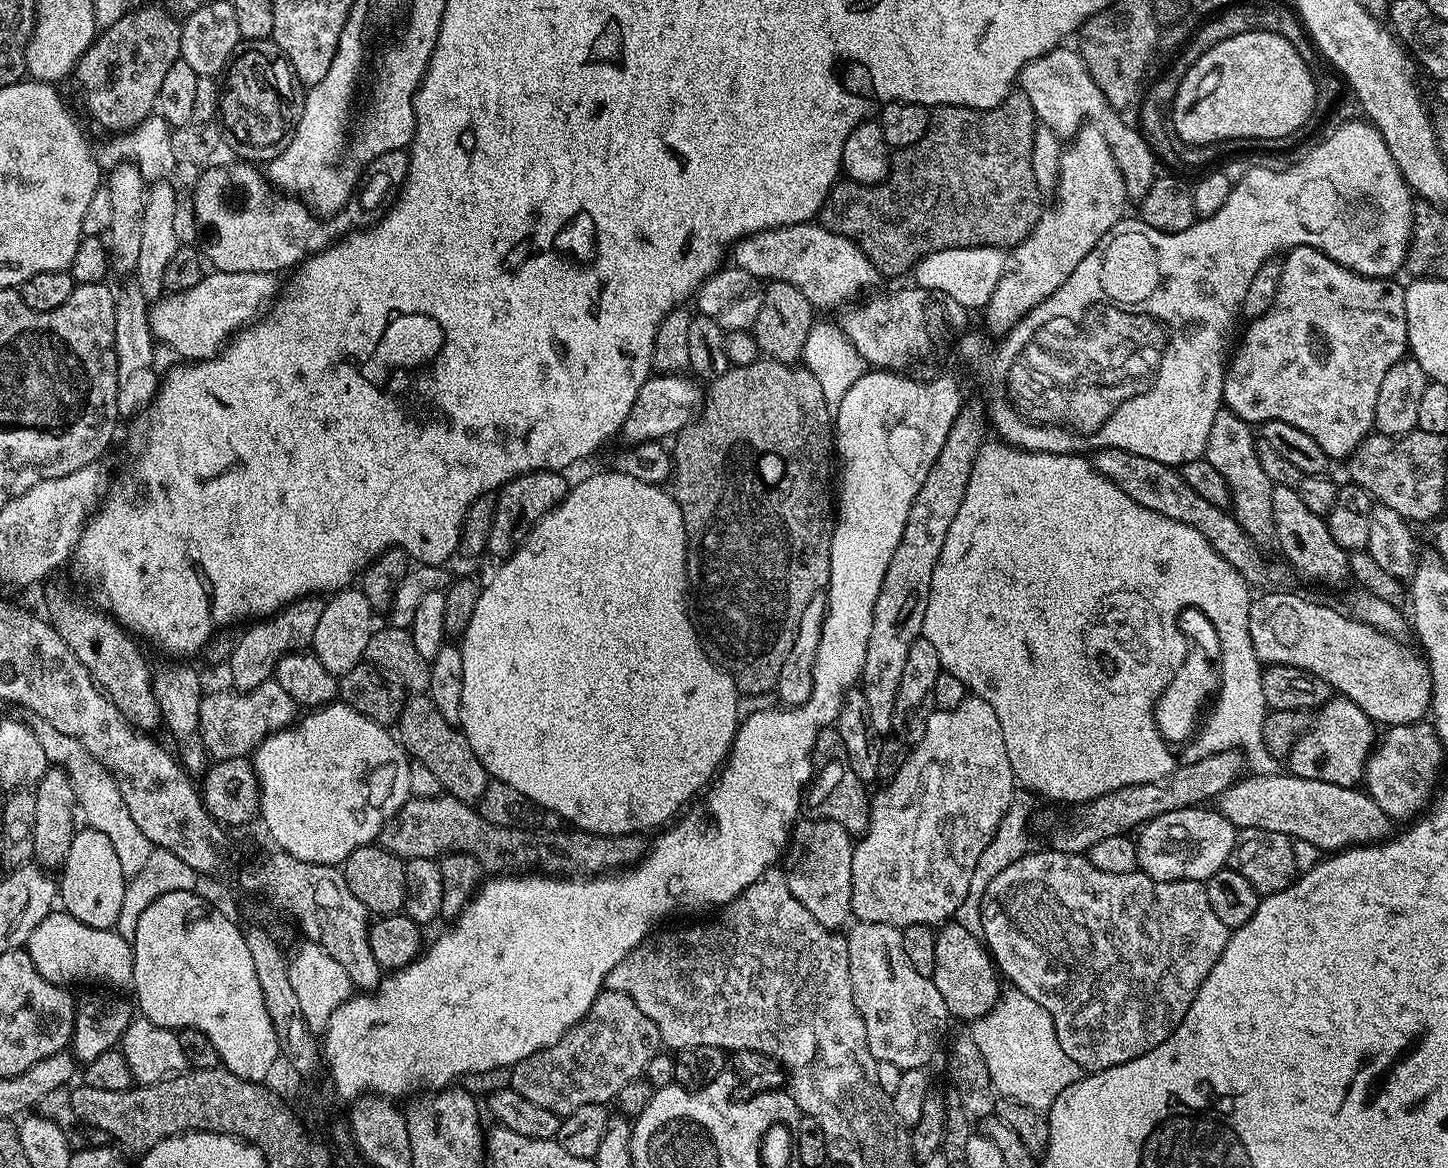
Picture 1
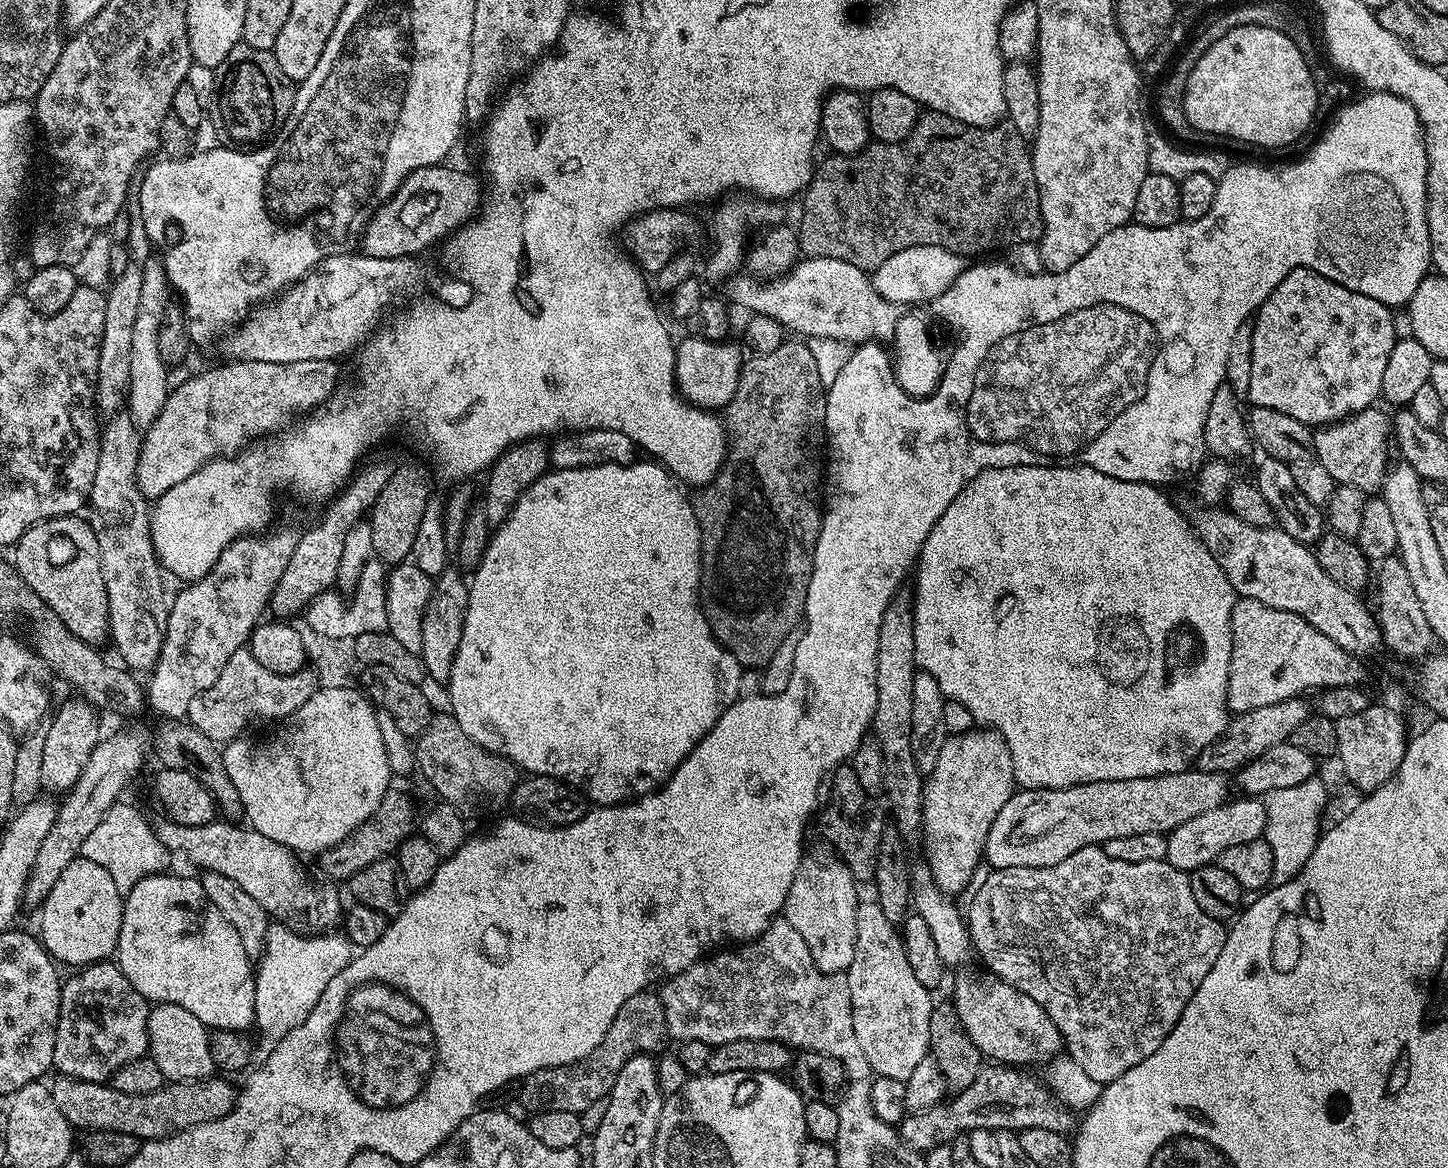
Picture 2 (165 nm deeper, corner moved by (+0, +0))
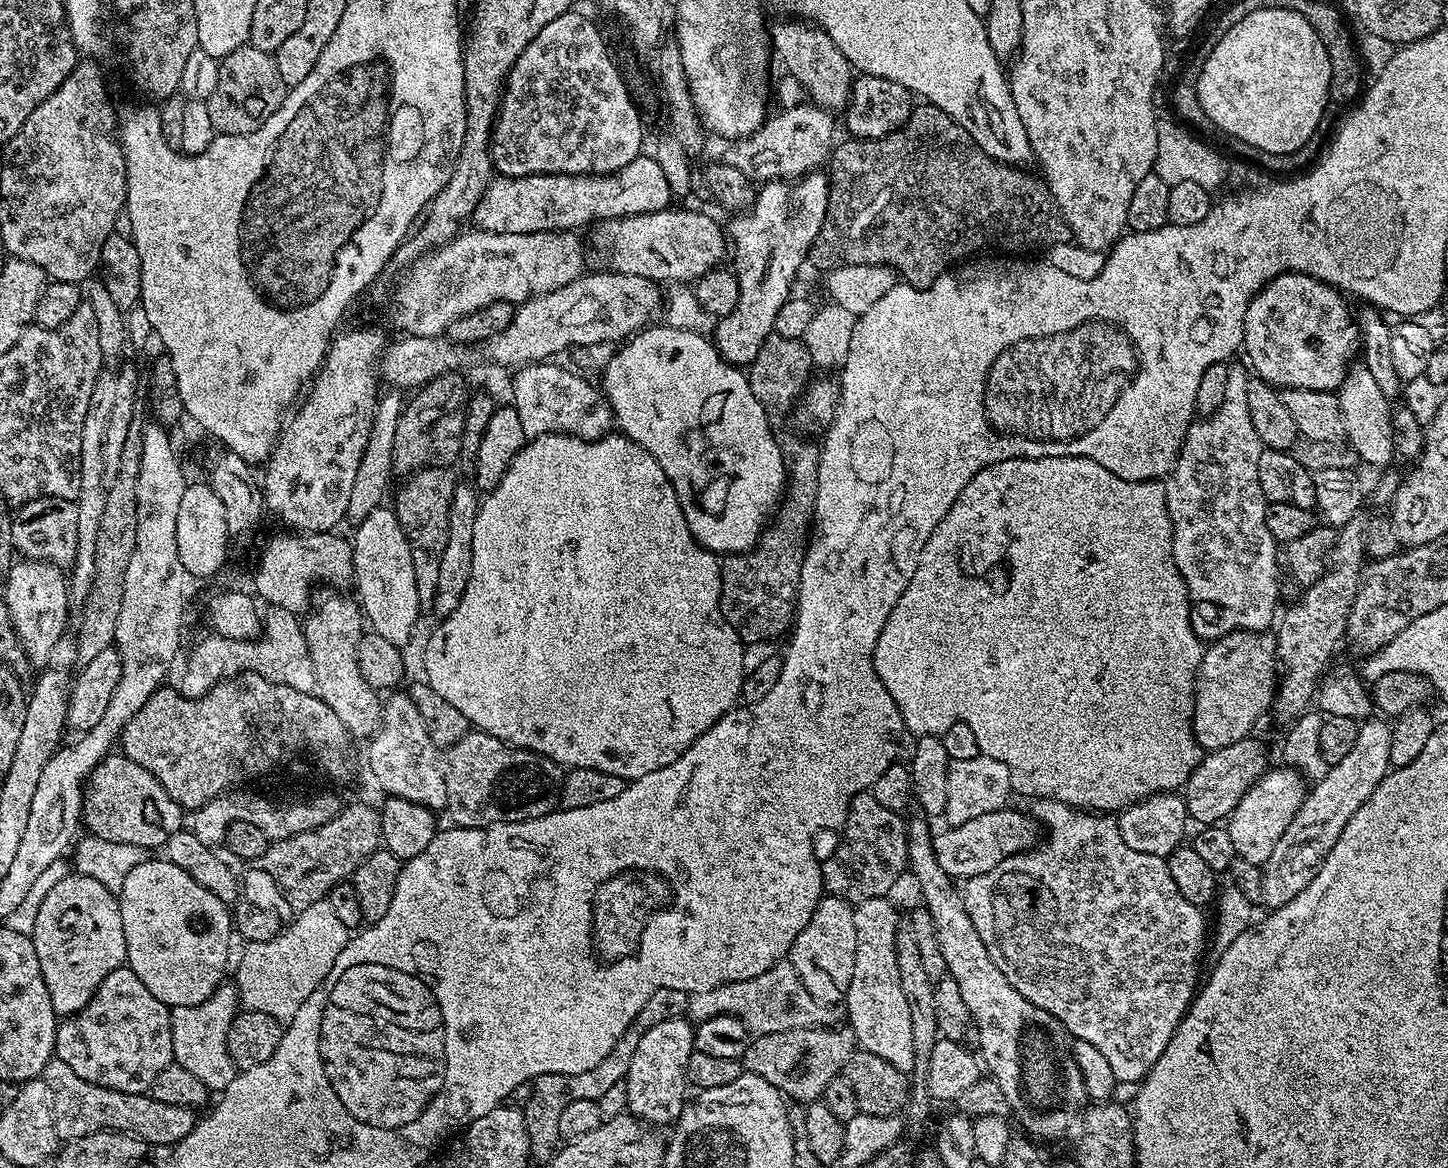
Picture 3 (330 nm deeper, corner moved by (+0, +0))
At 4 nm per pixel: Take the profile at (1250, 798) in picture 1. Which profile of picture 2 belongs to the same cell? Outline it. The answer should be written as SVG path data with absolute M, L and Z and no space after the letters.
M1181 770L1174 774L1162 774L1150 778L1126 778L1106 782L1086 782L1069 788L1020 788L1013 791L1012 797L998 810L990 834L986 834L983 859L989 869L998 868L1045 868L1070 858L1078 850L1091 844L1103 846L1110 838L1126 838L1126 834L1170 833L1182 822L1206 814L1229 799L1230 780L1222 772L1201 772Z

